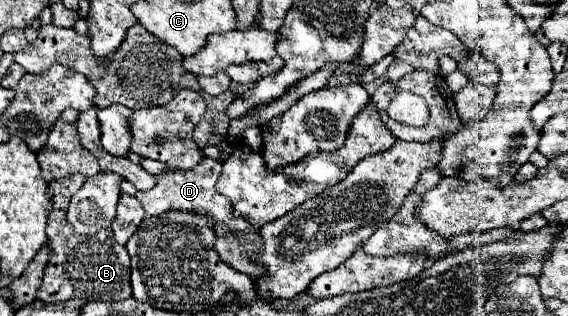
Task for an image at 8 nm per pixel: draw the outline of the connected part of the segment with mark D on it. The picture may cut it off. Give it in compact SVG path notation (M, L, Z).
M205 156L193 170L175 170L159 174L157 184L151 190L139 190L135 198L141 202L147 216L161 216L165 212L191 212L197 216L211 218L215 230L215 252L219 254L219 258L231 268L247 274L251 280L259 280L265 276L265 266L259 260L259 252L263 246L259 228L255 228L249 218L237 216L229 198L213 190L213 184L217 182L221 172L222 164L219 160Z

